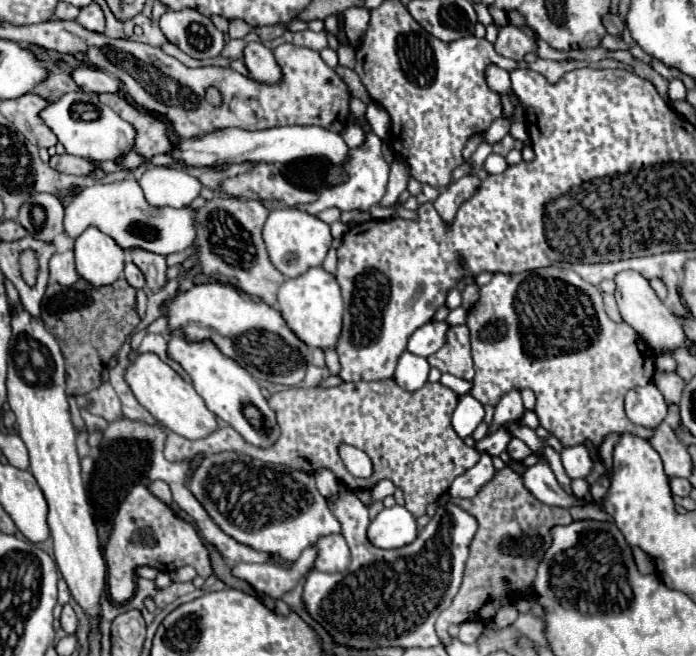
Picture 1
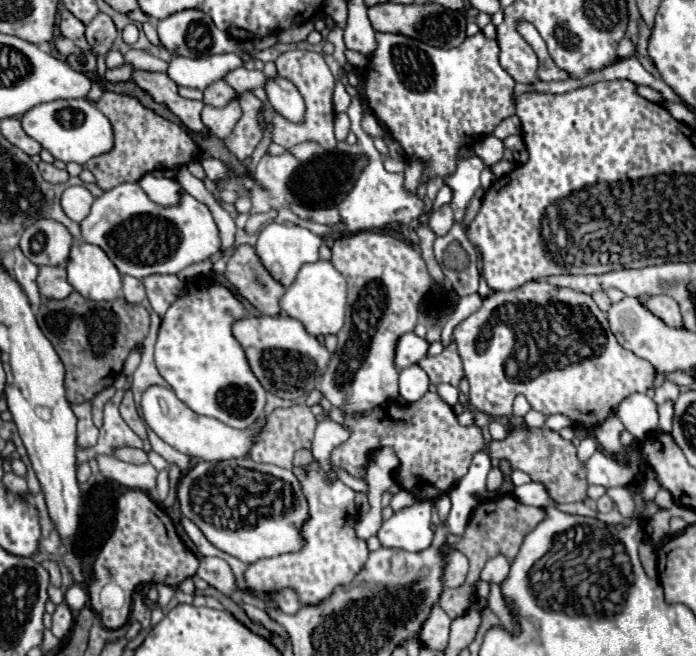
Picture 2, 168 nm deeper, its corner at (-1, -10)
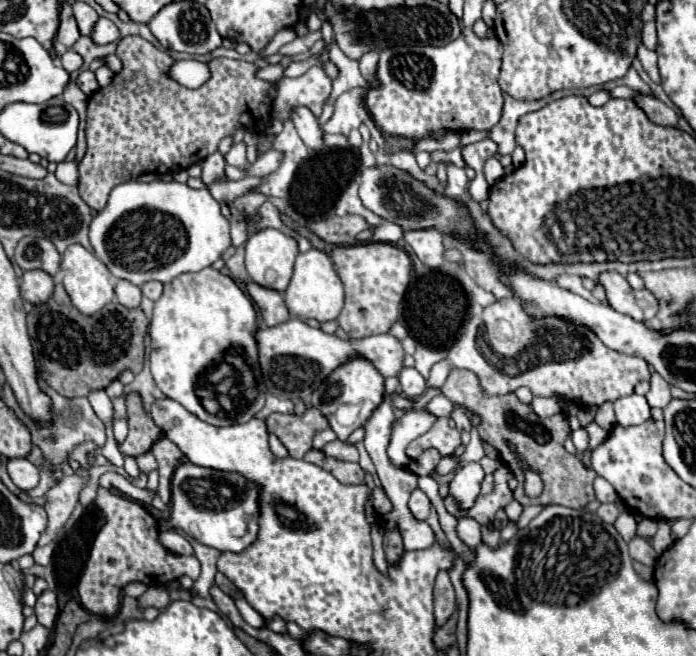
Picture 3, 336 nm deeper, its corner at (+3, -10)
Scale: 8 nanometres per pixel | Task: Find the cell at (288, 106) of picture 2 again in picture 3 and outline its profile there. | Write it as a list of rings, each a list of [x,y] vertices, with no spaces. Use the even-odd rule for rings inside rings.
[[[296,108],[292,114],[292,120],[296,124],[296,130],[298,130],[302,142],[310,150],[320,150],[324,144],[324,130],[318,124],[318,118],[308,108]]]

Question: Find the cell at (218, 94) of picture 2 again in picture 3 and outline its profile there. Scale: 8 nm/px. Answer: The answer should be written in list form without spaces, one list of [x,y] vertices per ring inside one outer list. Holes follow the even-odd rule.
[[[126,36],[118,42],[116,56],[122,60],[122,70],[114,76],[114,80],[94,92],[88,98],[88,116],[86,116],[86,154],[78,164],[78,190],[82,200],[92,210],[102,210],[108,202],[108,194],[114,186],[136,180],[146,172],[154,174],[174,174],[178,170],[186,170],[192,164],[200,164],[206,156],[218,150],[218,144],[226,136],[234,136],[236,130],[244,128],[254,134],[262,134],[270,124],[272,114],[272,98],[268,94],[270,82],[256,76],[258,66],[244,60],[230,58],[212,58],[208,60],[210,78],[196,90],[190,90],[178,84],[170,76],[170,66],[174,58],[166,52],[152,46],[148,40],[140,36]]]

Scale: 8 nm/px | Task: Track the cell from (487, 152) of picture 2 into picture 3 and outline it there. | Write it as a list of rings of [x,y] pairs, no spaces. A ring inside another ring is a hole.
[[[490,158],[486,164],[484,164],[484,174],[486,174],[486,182],[492,186],[496,184],[502,176],[504,176],[504,168],[502,164],[498,162],[498,158]]]

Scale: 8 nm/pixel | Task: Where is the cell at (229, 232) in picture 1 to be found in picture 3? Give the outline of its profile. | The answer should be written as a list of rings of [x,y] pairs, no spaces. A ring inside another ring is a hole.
[[[254,282],[246,284],[246,290],[248,290],[250,298],[258,304],[258,308],[262,312],[262,320],[266,326],[276,326],[276,324],[282,324],[290,318],[288,308],[284,304],[284,296],[280,292],[262,288]]]

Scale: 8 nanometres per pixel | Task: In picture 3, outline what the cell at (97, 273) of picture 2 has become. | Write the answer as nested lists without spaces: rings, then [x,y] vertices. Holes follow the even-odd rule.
[[[72,244],[68,246],[68,250],[62,254],[62,264],[60,270],[64,274],[64,288],[72,300],[72,304],[84,312],[86,316],[96,314],[100,308],[104,308],[104,304],[114,300],[114,284],[112,284],[112,274],[110,270],[84,246],[80,244]]]

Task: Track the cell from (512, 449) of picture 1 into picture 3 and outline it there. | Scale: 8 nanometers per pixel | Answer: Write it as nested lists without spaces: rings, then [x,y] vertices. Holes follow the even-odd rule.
[[[452,370],[448,380],[440,386],[440,392],[448,400],[452,400],[454,404],[460,404],[466,410],[480,416],[482,422],[476,426],[476,430],[478,430],[482,440],[494,444],[494,448],[500,452],[502,462],[516,476],[518,488],[514,490],[514,498],[522,506],[528,506],[528,504],[560,504],[560,506],[568,506],[568,508],[584,508],[586,504],[590,504],[590,500],[596,498],[594,488],[592,488],[596,472],[584,468],[578,456],[568,454],[564,450],[564,442],[570,436],[570,424],[568,424],[568,416],[564,412],[558,412],[550,418],[540,418],[540,416],[534,414],[532,406],[520,402],[514,392],[508,392],[504,396],[488,396],[484,392],[484,388],[480,388],[478,376],[474,372],[468,372],[468,370]],[[508,442],[516,444],[520,456],[524,456],[528,460],[528,464],[536,472],[540,472],[540,476],[544,480],[544,500],[530,500],[526,496],[526,492],[524,492],[524,472],[520,470],[516,456],[506,446]]]

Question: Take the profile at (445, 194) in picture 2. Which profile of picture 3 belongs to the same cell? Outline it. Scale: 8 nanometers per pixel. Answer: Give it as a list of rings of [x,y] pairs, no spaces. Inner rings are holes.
[[[384,222],[378,230],[374,230],[372,234],[372,242],[386,242],[386,244],[396,244],[402,238],[402,228],[398,228],[398,224],[392,222]]]

